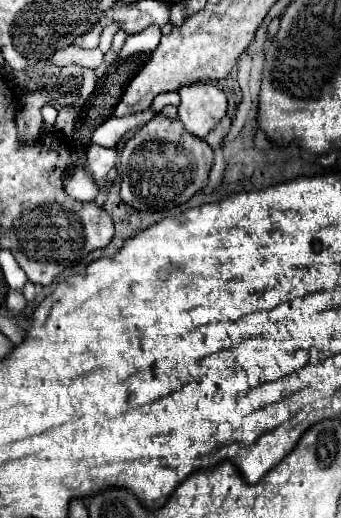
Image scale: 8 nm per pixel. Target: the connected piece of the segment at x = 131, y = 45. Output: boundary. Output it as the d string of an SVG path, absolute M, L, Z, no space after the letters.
M150 25L150 27L146 27L144 31L140 31L136 35L128 35L122 51L118 53L118 61L124 61L134 53L154 51L160 43L160 35L162 35L162 29L156 27L156 25Z

